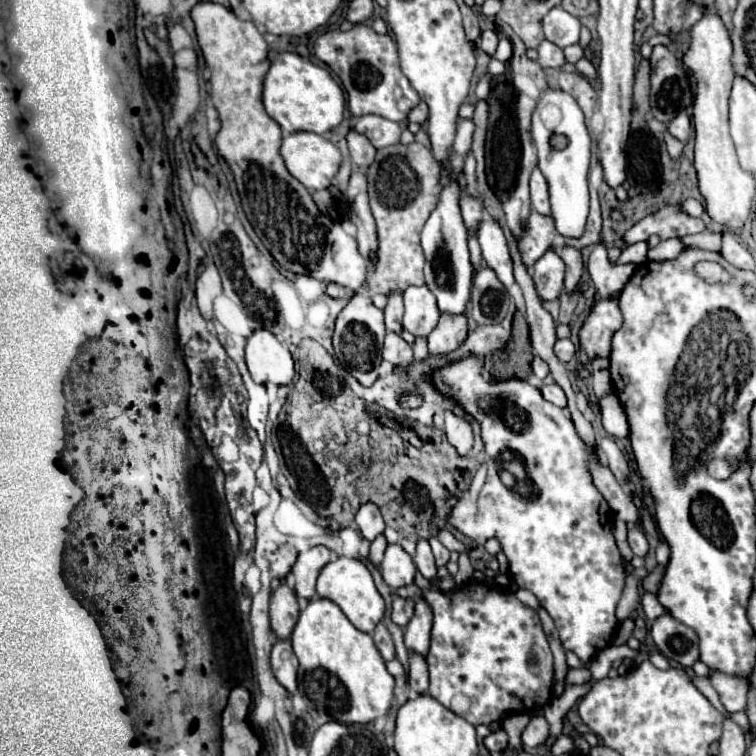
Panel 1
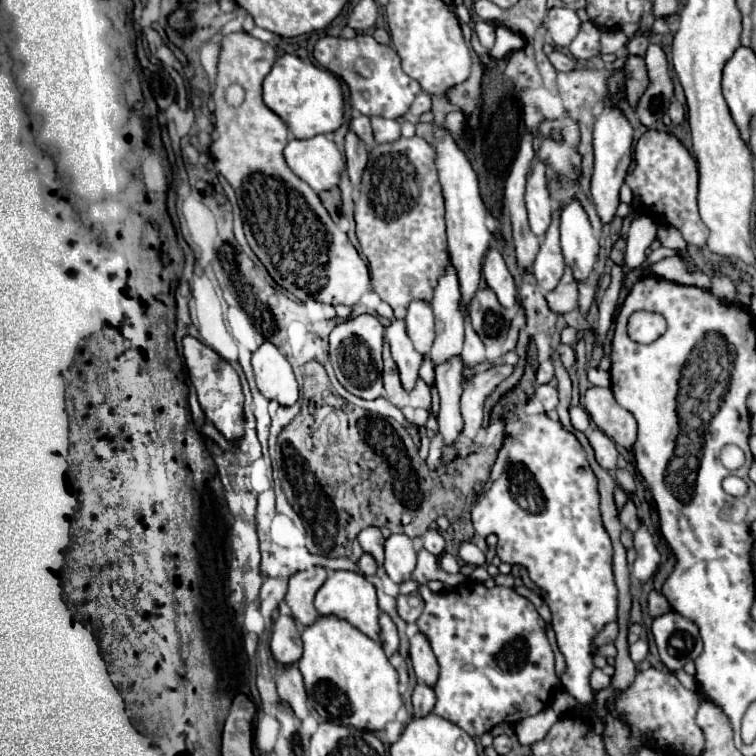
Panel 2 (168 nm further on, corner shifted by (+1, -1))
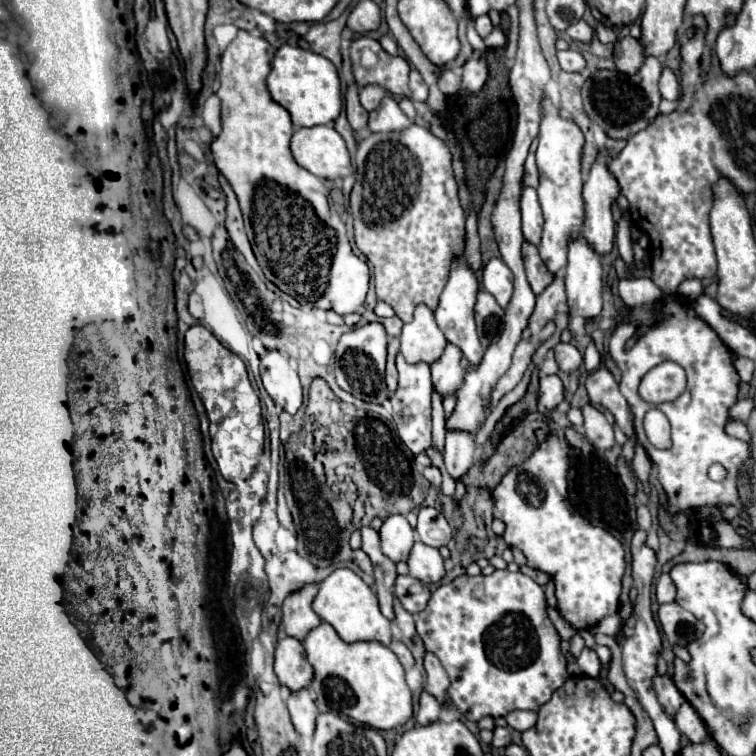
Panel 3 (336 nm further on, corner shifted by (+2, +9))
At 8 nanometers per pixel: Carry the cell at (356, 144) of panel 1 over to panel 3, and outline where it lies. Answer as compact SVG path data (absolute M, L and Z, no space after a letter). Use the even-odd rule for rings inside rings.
M368 84L368 86L362 86L362 88L360 88L360 102L362 102L362 106L364 106L368 112L376 110L378 104L380 104L380 100L382 100L384 96L386 96L386 90L384 90L382 86L378 86L378 84Z

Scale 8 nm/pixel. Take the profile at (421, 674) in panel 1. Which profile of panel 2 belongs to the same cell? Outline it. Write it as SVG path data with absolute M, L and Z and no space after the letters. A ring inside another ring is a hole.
M419 682L413 690L413 714L421 716L421 714L429 714L435 706L435 692L431 686Z

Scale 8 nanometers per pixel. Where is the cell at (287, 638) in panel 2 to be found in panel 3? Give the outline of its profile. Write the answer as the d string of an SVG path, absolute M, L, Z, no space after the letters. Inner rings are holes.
M288 638L278 640L276 646L276 676L282 686L292 692L308 688L314 678L314 668L306 660L302 642Z

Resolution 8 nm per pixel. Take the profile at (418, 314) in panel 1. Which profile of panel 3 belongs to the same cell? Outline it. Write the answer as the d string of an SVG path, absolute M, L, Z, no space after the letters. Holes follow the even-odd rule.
M420 304L414 312L414 320L410 324L404 324L402 328L402 356L406 358L408 364L418 364L424 362L432 366L444 352L446 340L444 334L440 332L434 314Z

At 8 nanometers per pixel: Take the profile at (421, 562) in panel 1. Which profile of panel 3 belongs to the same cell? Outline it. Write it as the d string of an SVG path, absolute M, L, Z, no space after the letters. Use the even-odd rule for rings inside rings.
M420 542L412 546L408 566L410 566L410 576L418 578L424 584L438 584L446 574L444 558L440 556L440 552Z

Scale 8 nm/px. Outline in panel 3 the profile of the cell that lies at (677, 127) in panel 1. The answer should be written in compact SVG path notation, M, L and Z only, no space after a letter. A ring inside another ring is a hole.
M664 66L664 70L662 70L662 78L660 78L660 92L662 92L662 98L672 100L672 102L676 102L676 100L678 100L678 94L680 94L678 78L676 78L676 74L674 74L668 66Z

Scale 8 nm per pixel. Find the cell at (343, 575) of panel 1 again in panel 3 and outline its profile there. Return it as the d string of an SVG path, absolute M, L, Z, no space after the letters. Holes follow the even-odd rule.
M338 568L334 570L322 584L318 590L318 596L314 600L314 612L328 622L338 636L352 644L352 642L380 642L384 646L388 646L392 642L392 630L390 630L390 620L382 616L380 608L378 608L378 598L376 594L370 590L370 586L352 570L348 568Z

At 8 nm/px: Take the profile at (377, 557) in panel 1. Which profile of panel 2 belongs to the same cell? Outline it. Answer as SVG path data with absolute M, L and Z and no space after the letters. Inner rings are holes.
M363 554L361 558L359 558L359 570L361 570L361 574L365 574L365 576L373 576L373 574L377 574L377 562L375 562L375 558L371 556L371 554Z

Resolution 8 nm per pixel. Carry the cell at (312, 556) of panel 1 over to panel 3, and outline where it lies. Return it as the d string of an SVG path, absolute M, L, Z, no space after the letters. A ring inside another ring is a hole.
M308 584L300 592L294 592L292 596L288 596L288 600L284 600L284 606L282 606L284 632L300 642L308 636L310 630L314 630L322 622L318 614L312 610L312 600L316 592L318 592L318 586Z

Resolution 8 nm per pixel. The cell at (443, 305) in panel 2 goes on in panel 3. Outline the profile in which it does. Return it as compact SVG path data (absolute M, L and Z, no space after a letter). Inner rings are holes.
M452 344L446 346L444 356L432 364L432 386L442 398L452 396L464 380L464 368L460 366L460 350Z

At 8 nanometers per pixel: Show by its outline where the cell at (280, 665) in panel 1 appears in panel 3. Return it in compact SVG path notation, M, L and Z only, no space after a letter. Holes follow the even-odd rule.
M290 692L288 694L288 710L292 716L292 724L296 732L304 738L314 734L316 728L316 718L318 718L318 708L314 700L310 698L310 692Z

